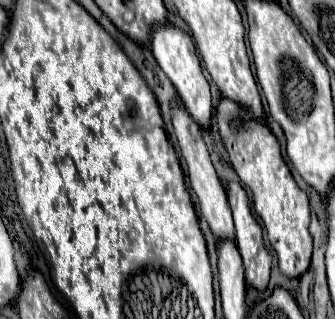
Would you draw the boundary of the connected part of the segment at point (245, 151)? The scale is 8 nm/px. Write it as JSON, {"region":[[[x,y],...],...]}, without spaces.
{"region":[[[221,100],[217,106],[217,126],[231,166],[241,182],[253,194],[253,208],[267,228],[271,246],[279,258],[279,270],[289,278],[299,278],[311,262],[311,234],[309,234],[309,200],[307,194],[295,184],[283,156],[277,138],[271,134],[265,122],[249,116],[247,110],[231,100]]]}

